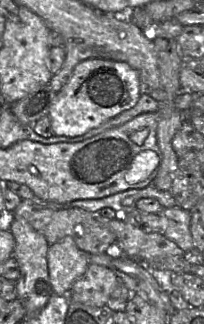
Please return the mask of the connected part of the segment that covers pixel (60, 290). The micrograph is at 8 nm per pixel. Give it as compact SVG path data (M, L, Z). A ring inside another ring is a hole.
M70 236L51 244L47 253L49 280L52 291L57 295L67 294L73 283L89 267L89 255L78 248Z

